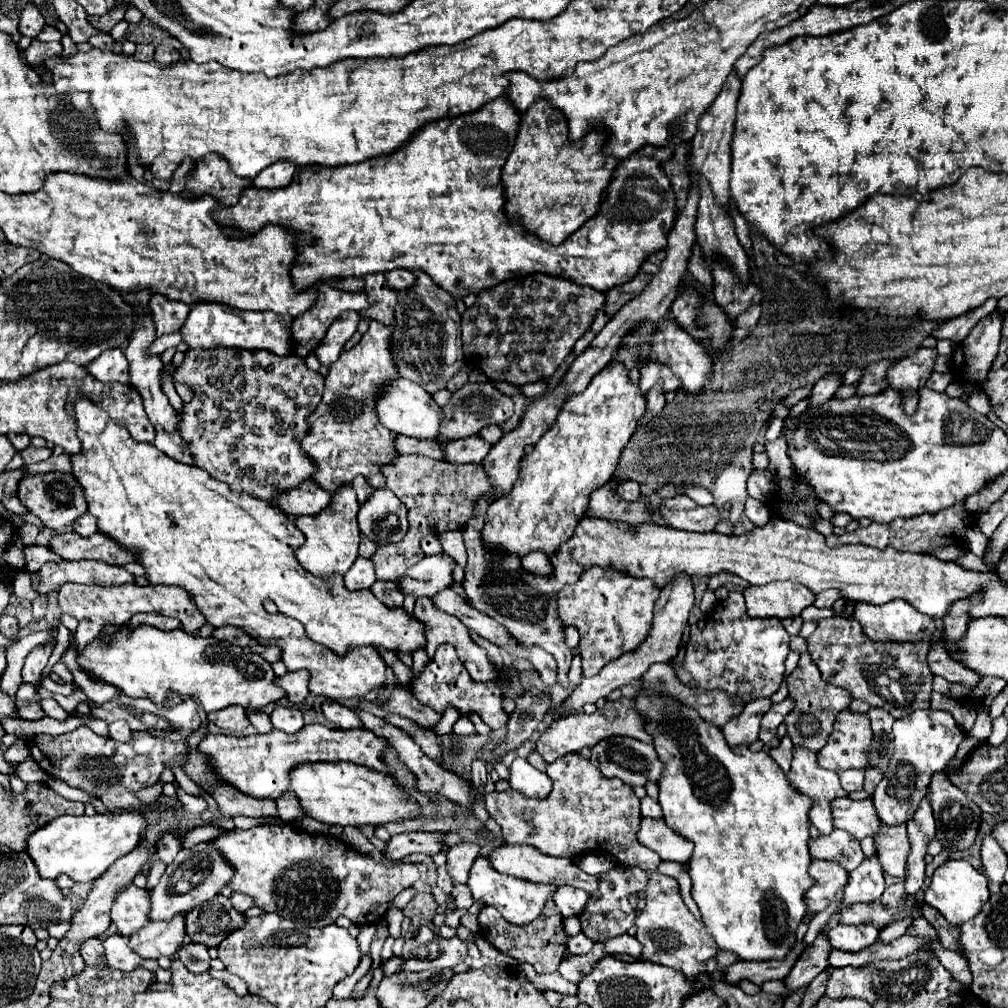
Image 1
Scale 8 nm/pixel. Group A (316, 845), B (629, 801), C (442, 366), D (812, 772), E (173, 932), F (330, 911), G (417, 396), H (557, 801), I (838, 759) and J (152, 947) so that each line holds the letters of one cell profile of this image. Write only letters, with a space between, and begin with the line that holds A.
A F
B H
C
D
E J
G
I

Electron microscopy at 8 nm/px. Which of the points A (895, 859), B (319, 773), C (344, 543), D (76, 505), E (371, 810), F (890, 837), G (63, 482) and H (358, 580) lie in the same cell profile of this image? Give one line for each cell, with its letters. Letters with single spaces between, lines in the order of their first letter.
A F
B E
C
D G
H

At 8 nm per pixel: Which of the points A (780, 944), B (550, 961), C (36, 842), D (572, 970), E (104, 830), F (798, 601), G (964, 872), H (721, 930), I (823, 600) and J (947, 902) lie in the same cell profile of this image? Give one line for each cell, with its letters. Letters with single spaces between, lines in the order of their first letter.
A H
B
C E
D
F
G J
I

